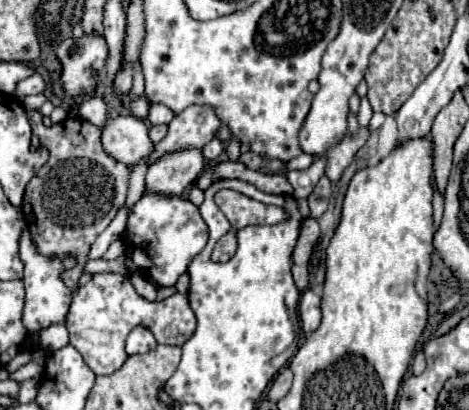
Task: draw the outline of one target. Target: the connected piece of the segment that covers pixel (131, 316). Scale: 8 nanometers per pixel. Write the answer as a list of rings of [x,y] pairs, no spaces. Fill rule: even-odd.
[[[94,275],[74,293],[74,301],[66,317],[70,345],[78,349],[86,365],[96,375],[110,375],[122,367],[126,361],[124,343],[136,325],[148,327],[162,345],[182,345],[194,333],[196,319],[186,295],[176,293],[164,301],[146,301],[136,293],[128,275]]]

